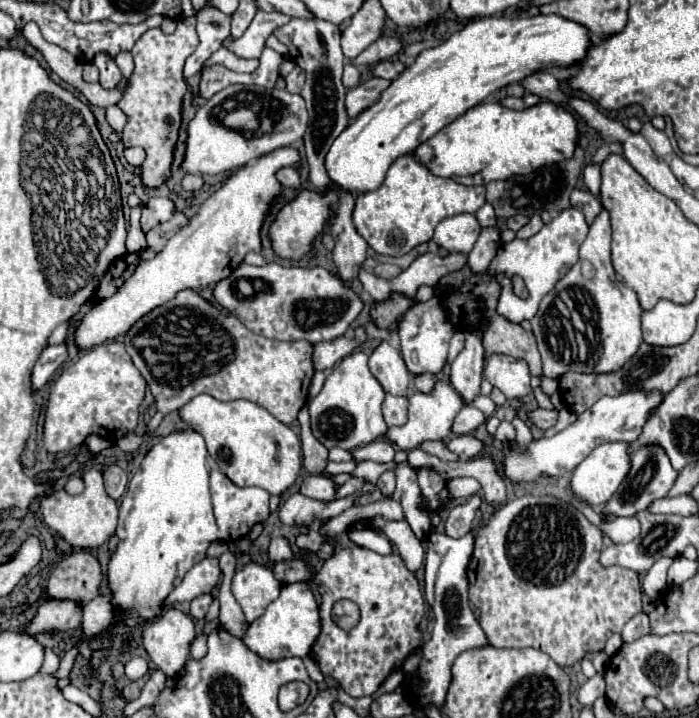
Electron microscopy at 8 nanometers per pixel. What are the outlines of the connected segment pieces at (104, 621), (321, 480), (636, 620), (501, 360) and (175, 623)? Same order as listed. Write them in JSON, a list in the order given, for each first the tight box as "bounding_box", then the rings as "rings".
[{"bounding_box":[82,596,114,638],"rings":[[[98,596],[90,604],[84,606],[82,628],[88,638],[108,630],[112,624],[114,624],[114,608],[108,596]]]},{"bounding_box":[300,474,336,500],"rings":[[[318,474],[318,476],[306,476],[300,484],[300,492],[314,500],[332,500],[336,494],[336,488],[330,476]]]},{"bounding_box":[622,614,650,642],"rings":[[[636,614],[622,630],[622,640],[624,642],[634,642],[650,632],[650,622],[646,614]]]},{"bounding_box":[484,354,532,400],"rings":[[[492,354],[484,362],[484,378],[490,380],[494,388],[502,390],[508,400],[532,394],[532,376],[526,360],[512,358],[506,354]]]},{"bounding_box":[142,610,196,678],"rings":[[[164,610],[160,618],[150,622],[146,630],[142,632],[144,638],[144,648],[150,656],[150,660],[170,678],[180,678],[186,674],[186,662],[190,658],[190,644],[196,638],[196,628],[194,622],[182,614],[180,610]]]}]

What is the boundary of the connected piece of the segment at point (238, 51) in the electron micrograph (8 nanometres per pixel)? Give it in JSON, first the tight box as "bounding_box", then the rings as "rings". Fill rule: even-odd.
{"bounding_box":[223,10,290,59],"rings":[[[258,10],[252,24],[238,40],[231,36],[223,42],[223,46],[232,50],[238,57],[244,59],[259,58],[268,36],[272,36],[274,30],[282,28],[290,22],[290,16],[280,12],[262,12]]]}

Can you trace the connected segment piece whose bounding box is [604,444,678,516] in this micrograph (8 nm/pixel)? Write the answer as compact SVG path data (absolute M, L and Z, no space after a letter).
M658 444L638 446L636 452L632 454L630 476L626 476L626 480L620 484L618 492L614 492L614 496L608 500L608 504L604 508L604 516L608 516L608 514L634 516L636 512L646 510L652 500L664 498L668 494L668 490L672 488L676 478L678 478L678 472L672 468L670 458L668 458L668 454L666 454L666 450L662 446L658 446Z

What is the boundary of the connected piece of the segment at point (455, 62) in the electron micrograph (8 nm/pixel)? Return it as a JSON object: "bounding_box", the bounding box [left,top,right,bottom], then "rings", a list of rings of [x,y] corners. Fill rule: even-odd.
{"bounding_box":[326,14,590,194],"rings":[[[554,14],[540,16],[488,16],[478,18],[474,24],[464,26],[460,32],[452,34],[444,44],[424,50],[414,64],[402,72],[396,80],[392,80],[390,88],[382,94],[382,98],[366,108],[348,128],[338,136],[326,154],[326,168],[330,178],[336,182],[340,190],[350,190],[356,194],[370,192],[382,184],[390,164],[402,156],[414,152],[422,142],[442,130],[446,124],[462,116],[462,112],[480,104],[486,96],[500,90],[502,86],[520,82],[528,74],[548,68],[548,66],[570,66],[580,62],[590,46],[590,38],[586,28]]]}

